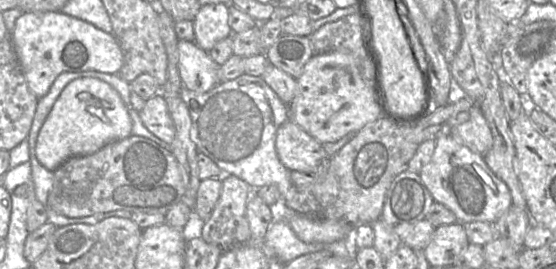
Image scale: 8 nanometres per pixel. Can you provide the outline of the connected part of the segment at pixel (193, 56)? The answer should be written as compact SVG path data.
M179 40L178 68L182 86L196 93L211 90L219 83L219 66L209 55L194 41Z

